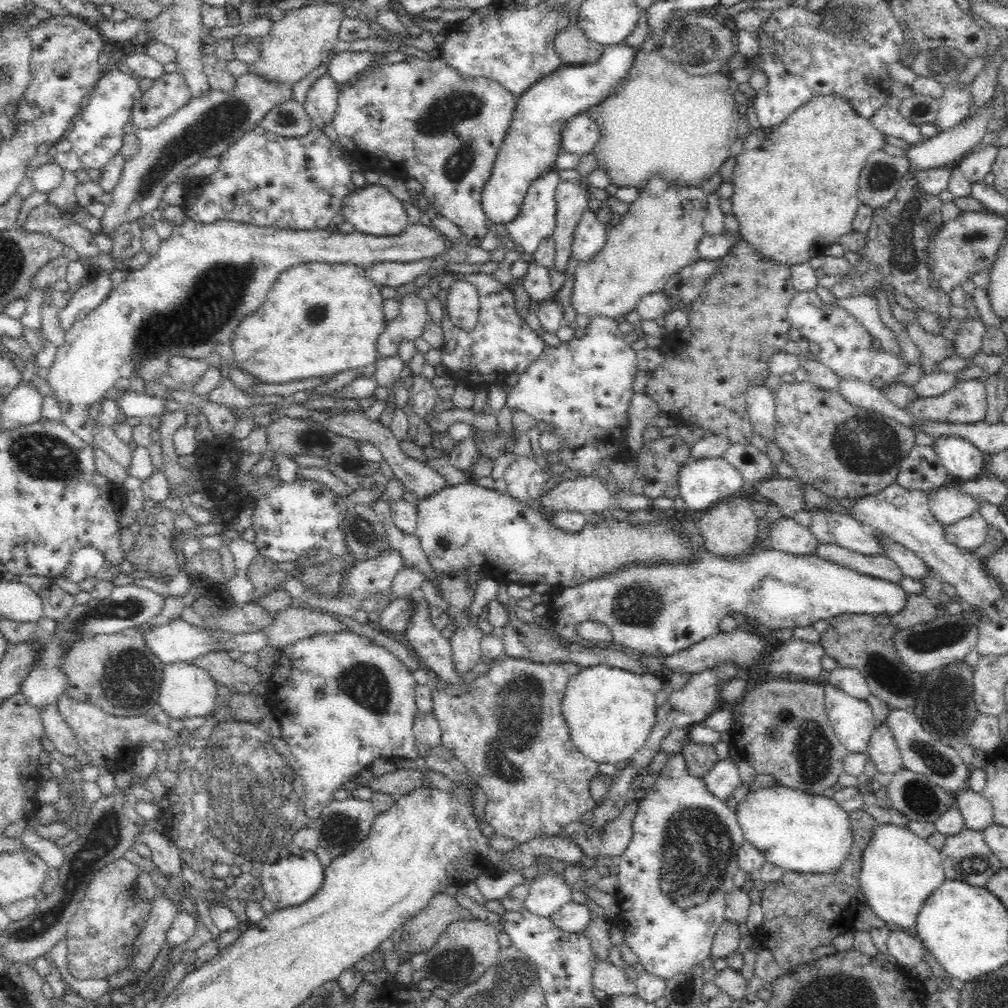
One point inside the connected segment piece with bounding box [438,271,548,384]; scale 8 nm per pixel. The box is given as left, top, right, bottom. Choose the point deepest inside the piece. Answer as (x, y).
(502, 341)

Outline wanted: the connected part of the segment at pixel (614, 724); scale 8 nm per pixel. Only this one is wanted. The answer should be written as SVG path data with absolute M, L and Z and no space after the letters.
M608 665L582 667L572 676L561 709L574 746L590 760L610 764L629 760L645 745L657 715L655 694L646 690L640 674Z

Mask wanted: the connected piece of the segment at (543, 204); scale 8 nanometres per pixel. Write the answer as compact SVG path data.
M556 170L538 177L527 190L518 217L506 223L510 236L522 246L523 252L534 254L542 240L553 238L557 214L555 194L560 181Z

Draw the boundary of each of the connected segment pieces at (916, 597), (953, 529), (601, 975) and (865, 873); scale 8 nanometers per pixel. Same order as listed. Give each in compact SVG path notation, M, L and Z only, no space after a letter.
M922 593L906 594L906 604L900 612L891 615L890 620L894 626L907 629L914 624L920 624L936 618L937 607Z
M976 510L968 518L946 525L945 537L948 543L974 553L986 542L988 527L980 511Z
M599 960L594 964L592 983L596 989L602 990L608 997L616 995L637 996L634 980L626 978L623 968L614 966L608 961Z
M885 824L875 827L875 832L867 848L863 850L863 854L859 880L860 890L866 894L864 900L885 923L891 923L900 930L916 928L918 914L920 914L924 902L946 880L940 850L934 848L925 838L914 834L907 827Z

